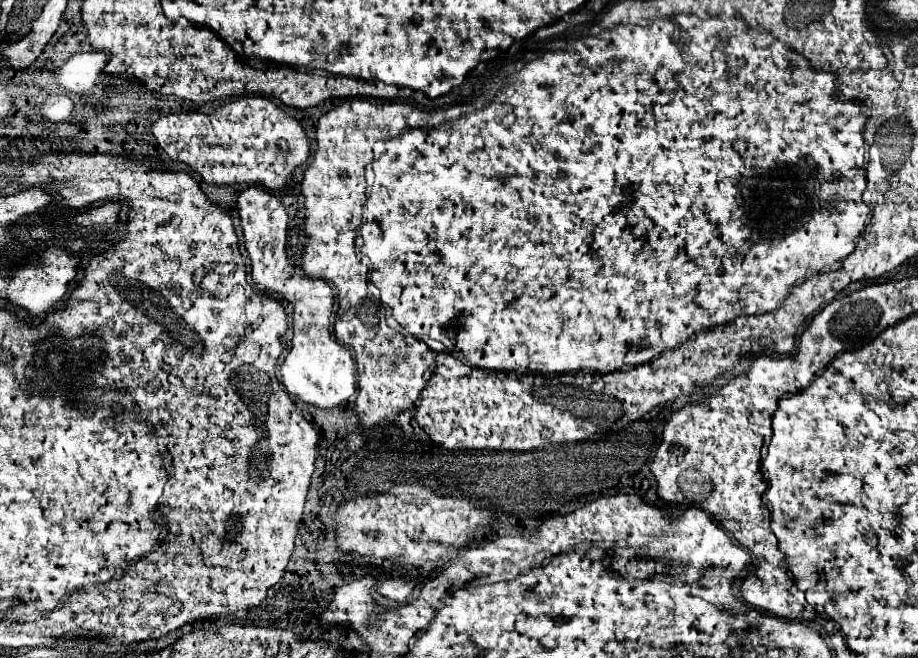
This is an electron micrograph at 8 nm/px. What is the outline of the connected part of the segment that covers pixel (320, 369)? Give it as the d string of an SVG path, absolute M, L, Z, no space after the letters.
M248 187L238 195L238 213L244 231L244 247L252 263L252 281L262 291L274 291L294 309L294 337L292 349L286 355L280 373L282 383L290 395L308 405L330 409L348 401L356 393L356 361L352 353L330 339L328 319L332 313L334 295L324 279L296 275L286 259L286 225L288 213L276 195L264 187Z

